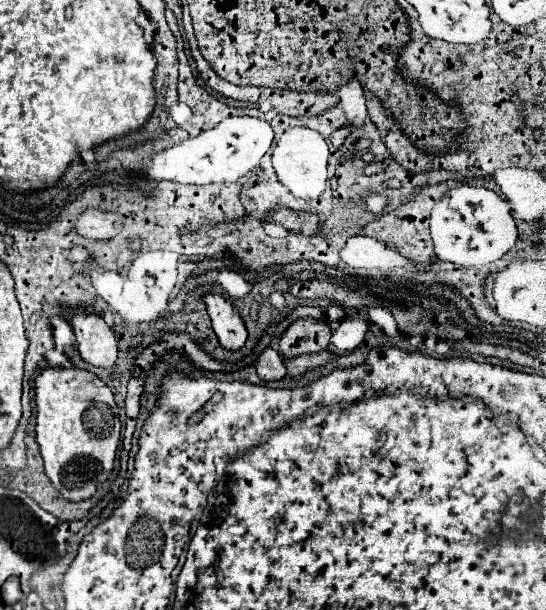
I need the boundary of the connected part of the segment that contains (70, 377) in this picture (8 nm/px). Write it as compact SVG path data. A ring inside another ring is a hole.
M46 368L34 378L36 442L50 482L70 502L80 502L112 474L120 420L112 390L92 372L82 368Z

